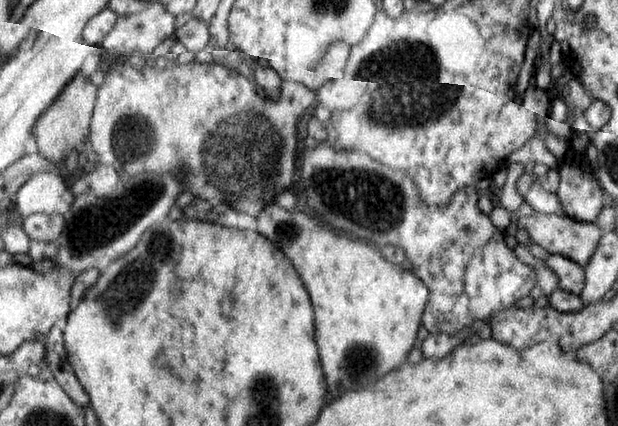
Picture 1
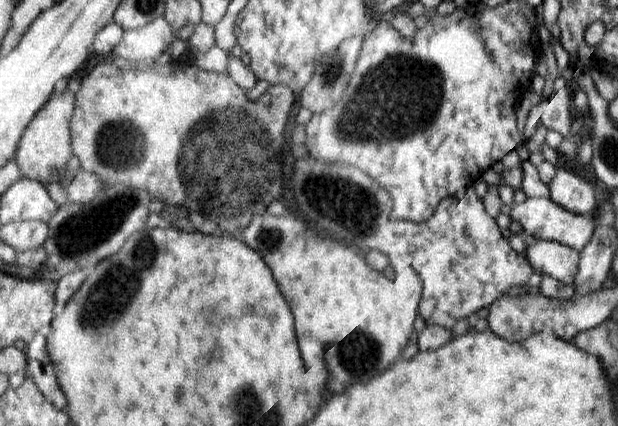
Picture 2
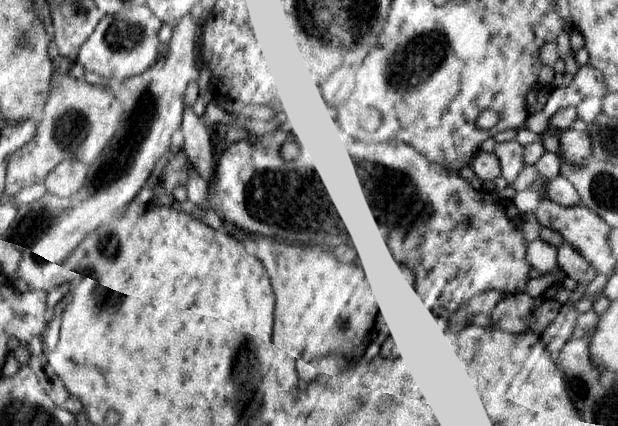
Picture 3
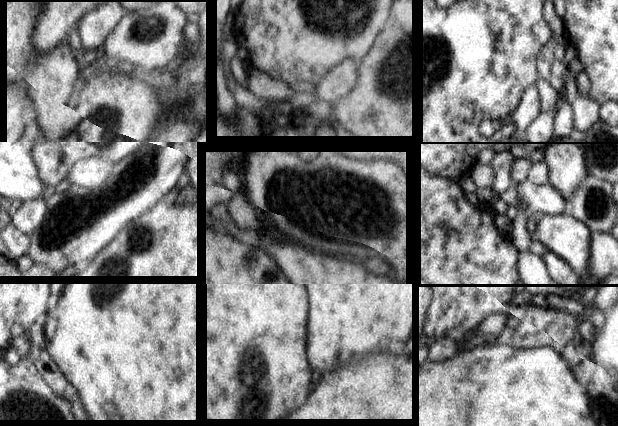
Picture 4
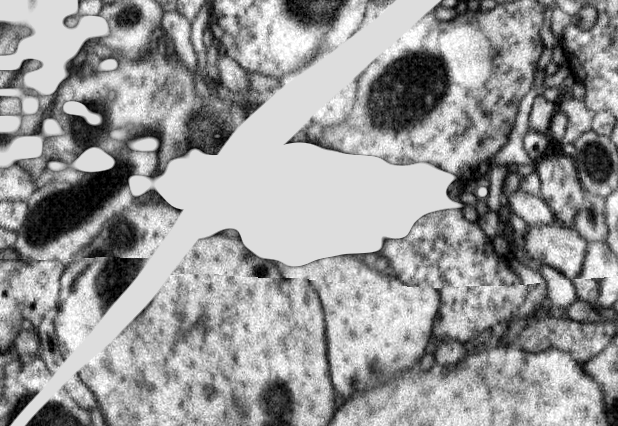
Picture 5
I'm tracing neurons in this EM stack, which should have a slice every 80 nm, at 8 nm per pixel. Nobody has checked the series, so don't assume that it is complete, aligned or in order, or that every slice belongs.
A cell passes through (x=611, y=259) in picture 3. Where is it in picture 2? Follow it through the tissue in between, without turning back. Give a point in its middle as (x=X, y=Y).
(x=545, y=220)

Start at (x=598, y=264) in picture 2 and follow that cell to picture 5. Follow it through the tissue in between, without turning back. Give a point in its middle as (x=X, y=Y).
(x=602, y=270)

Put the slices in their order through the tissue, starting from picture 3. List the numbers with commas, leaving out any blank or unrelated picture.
3, 4, 5, 1, 2

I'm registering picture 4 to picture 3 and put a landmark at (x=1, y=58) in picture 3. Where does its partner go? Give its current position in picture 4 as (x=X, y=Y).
(x=23, y=53)

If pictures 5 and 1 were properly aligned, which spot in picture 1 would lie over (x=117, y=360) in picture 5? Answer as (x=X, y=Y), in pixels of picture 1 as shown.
(x=109, y=356)

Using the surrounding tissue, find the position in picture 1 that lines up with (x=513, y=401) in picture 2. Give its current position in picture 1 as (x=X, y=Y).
(x=517, y=412)

